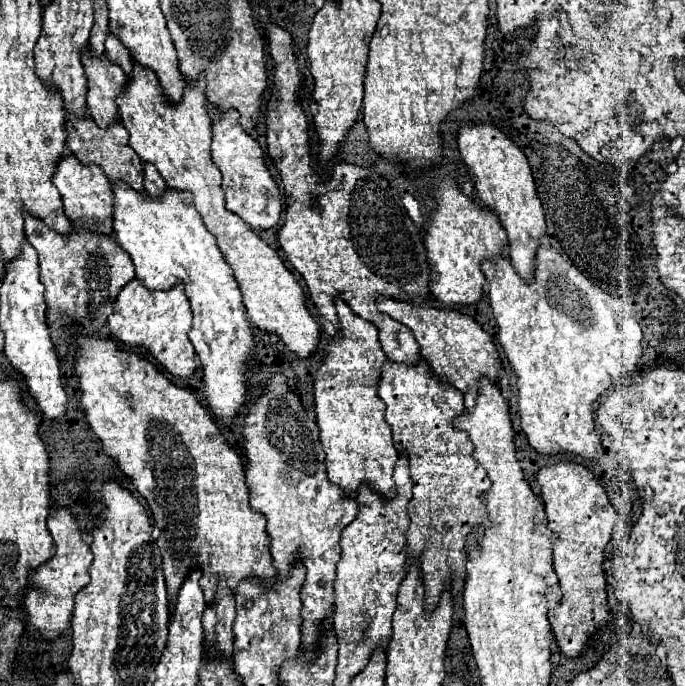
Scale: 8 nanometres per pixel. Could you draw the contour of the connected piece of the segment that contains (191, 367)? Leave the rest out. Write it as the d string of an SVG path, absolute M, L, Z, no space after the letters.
M136 278L128 282L124 290L120 290L114 304L114 314L108 318L108 328L118 340L128 344L130 348L136 346L146 348L166 372L174 374L180 380L190 380L196 370L196 354L192 342L188 340L190 326L192 326L192 312L182 284L166 292L164 290L150 292Z

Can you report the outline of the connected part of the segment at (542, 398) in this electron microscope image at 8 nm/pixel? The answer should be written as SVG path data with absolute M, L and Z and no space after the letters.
M544 244L536 252L534 284L520 280L508 258L500 258L498 264L484 262L482 272L490 286L488 298L500 328L498 340L518 376L520 420L530 446L542 456L578 454L590 462L598 460L602 446L600 434L594 428L594 402L636 372L642 356L642 328L636 322L628 302L614 300L614 296L602 292L578 268Z

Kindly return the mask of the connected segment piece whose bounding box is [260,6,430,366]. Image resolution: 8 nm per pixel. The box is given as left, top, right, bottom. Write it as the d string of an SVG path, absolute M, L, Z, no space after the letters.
M264 6L260 8L260 20L266 28L270 54L274 58L274 92L266 110L266 144L268 154L276 160L276 170L288 204L278 242L286 252L288 262L306 280L318 312L330 320L336 330L340 330L340 322L334 302L344 300L356 316L372 322L380 330L380 344L390 360L414 366L422 360L416 338L408 328L378 312L376 302L380 296L412 304L428 300L430 266L420 230L416 230L414 222L408 218L396 190L370 168L334 164L332 178L322 180L320 168L314 168L310 158L308 120L296 94L300 86L300 70L292 52L292 38L284 28L268 20L268 10Z

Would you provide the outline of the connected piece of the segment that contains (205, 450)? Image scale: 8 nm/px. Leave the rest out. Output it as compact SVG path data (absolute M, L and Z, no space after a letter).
M78 338L78 346L76 372L82 392L80 404L88 416L92 432L102 442L102 450L114 458L116 466L132 480L138 494L146 498L154 526L162 530L156 544L162 552L168 608L174 612L178 590L194 570L202 572L200 586L204 590L206 604L216 604L218 588L226 586L236 590L238 582L246 578L260 578L270 586L276 578L276 570L270 558L266 520L260 512L252 510L242 460L226 444L208 410L190 390L178 388L148 360L122 352L112 340Z

